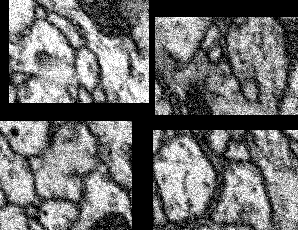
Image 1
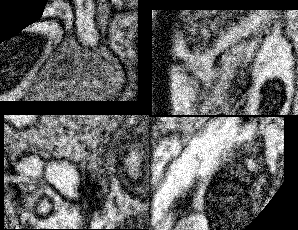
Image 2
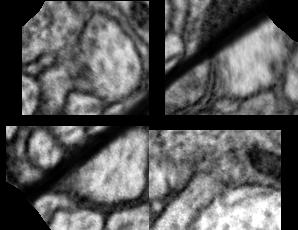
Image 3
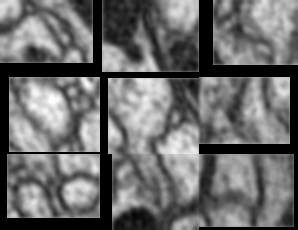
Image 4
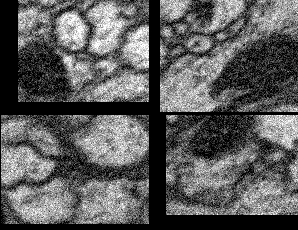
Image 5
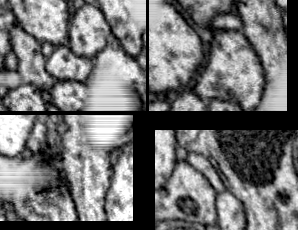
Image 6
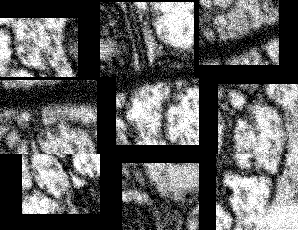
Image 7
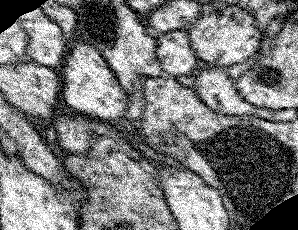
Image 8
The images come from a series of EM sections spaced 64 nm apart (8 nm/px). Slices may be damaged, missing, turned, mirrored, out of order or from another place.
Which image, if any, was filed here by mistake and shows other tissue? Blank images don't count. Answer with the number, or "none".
2

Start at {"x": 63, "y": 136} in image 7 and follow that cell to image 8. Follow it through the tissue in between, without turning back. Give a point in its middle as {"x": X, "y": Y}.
{"x": 177, "y": 13}

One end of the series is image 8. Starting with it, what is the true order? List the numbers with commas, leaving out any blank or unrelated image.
8, 3, 6, 1, 4, 5, 7

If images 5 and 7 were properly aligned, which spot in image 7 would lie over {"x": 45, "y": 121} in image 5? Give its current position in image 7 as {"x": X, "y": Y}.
{"x": 178, "y": 216}

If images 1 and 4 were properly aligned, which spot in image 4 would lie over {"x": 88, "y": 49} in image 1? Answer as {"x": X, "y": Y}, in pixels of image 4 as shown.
{"x": 74, "y": 46}

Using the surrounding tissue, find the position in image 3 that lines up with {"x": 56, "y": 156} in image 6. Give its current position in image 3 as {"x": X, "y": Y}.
{"x": 219, "y": 135}

